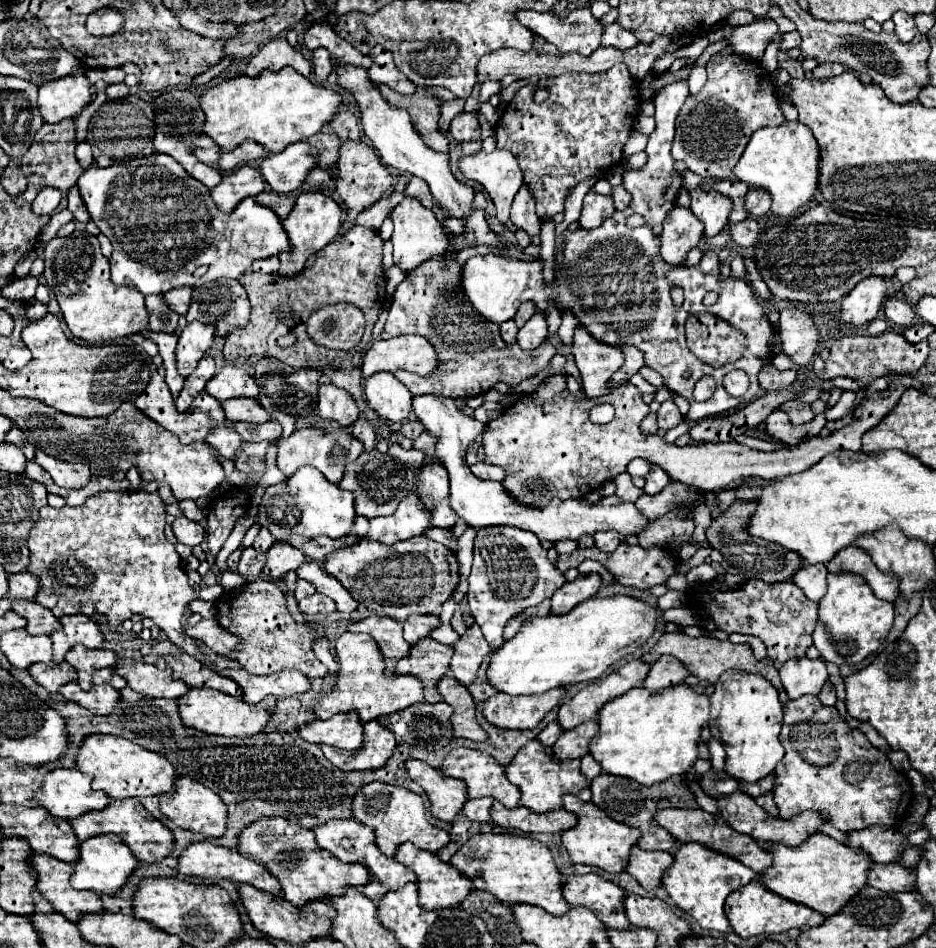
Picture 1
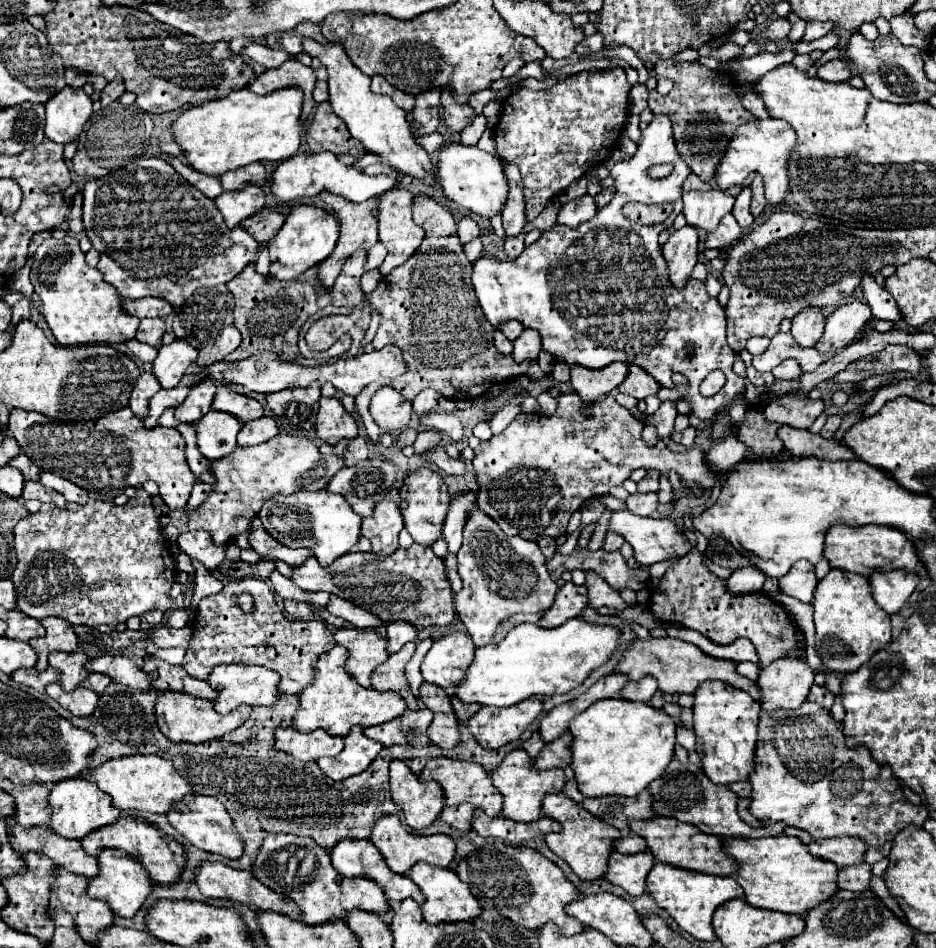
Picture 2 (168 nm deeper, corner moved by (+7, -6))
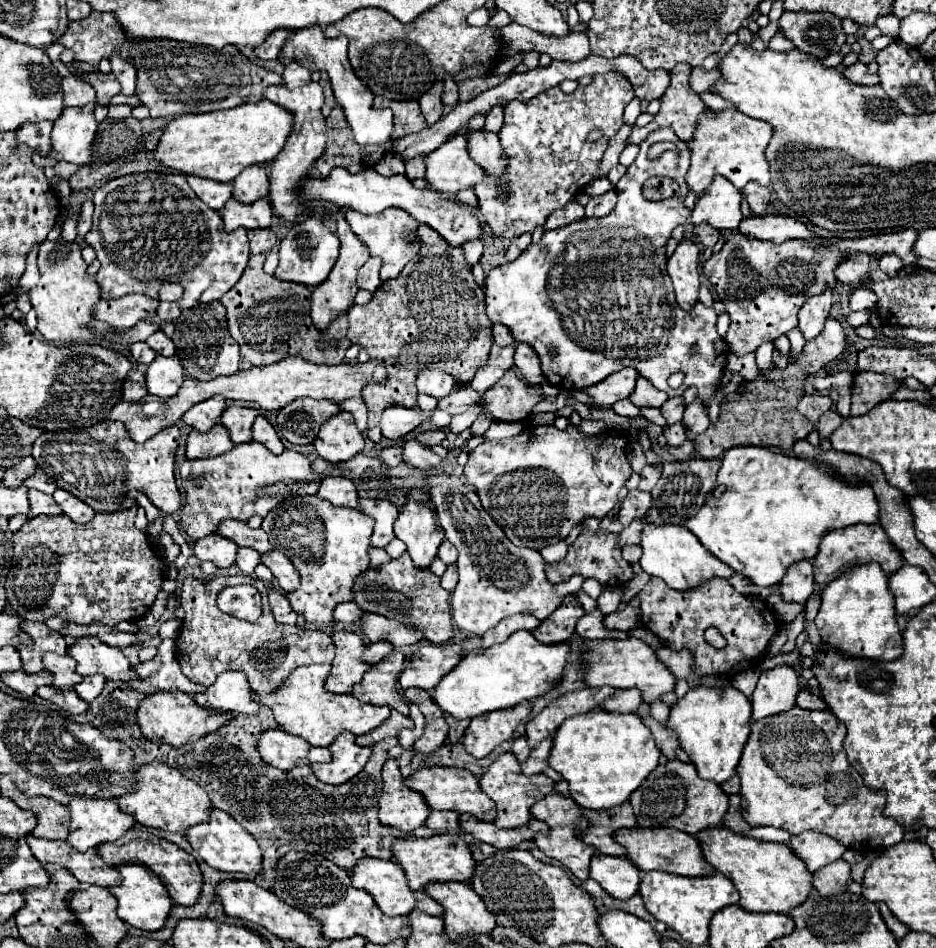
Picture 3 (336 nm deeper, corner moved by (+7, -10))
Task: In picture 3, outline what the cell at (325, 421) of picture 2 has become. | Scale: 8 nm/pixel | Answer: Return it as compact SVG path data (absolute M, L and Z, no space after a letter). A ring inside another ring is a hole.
M338 412L322 424L314 448L328 462L346 462L362 452L364 436L356 428L350 412Z

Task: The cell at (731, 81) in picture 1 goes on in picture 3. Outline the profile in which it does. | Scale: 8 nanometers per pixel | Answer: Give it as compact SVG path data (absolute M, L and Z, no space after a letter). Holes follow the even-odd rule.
M678 64L678 66L674 66L674 70L670 72L670 84L668 84L664 96L660 98L660 104L662 104L660 106L660 112L654 116L654 120L648 126L644 126L644 128L634 126L632 132L630 132L630 136L628 136L628 144L640 144L650 132L654 132L658 128L664 128L664 126L672 128L676 132L676 136L680 140L684 140L684 142L690 142L694 138L694 130L698 126L698 118L706 110L710 110L710 108L702 102L700 94L696 94L692 90L692 86L690 86L690 74L692 74L692 66L690 64Z

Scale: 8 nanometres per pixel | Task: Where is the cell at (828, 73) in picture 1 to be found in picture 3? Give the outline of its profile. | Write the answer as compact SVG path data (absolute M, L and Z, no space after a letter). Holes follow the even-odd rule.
M856 62L842 70L842 76L854 84L878 84L878 74L868 74L866 64Z

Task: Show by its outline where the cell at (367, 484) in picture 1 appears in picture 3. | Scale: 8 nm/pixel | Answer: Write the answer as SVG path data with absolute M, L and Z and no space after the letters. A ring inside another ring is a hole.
M326 476L320 482L318 496L324 498L324 500L328 500L328 502L332 502L332 504L336 504L336 506L356 508L356 504L358 504L356 486L348 478L332 478L332 476Z

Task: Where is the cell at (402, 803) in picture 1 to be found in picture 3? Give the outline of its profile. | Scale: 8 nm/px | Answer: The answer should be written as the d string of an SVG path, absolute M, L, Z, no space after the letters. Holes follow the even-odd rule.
M438 834L432 838L394 838L392 840L394 862L402 866L410 890L424 890L428 882L466 882L474 872L474 860L460 836Z

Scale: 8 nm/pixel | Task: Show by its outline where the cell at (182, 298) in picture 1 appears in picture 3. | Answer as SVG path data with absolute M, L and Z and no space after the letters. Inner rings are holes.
M128 294L116 300L100 300L94 308L94 318L108 322L112 328L126 330L140 320L156 320L158 302L142 294Z

